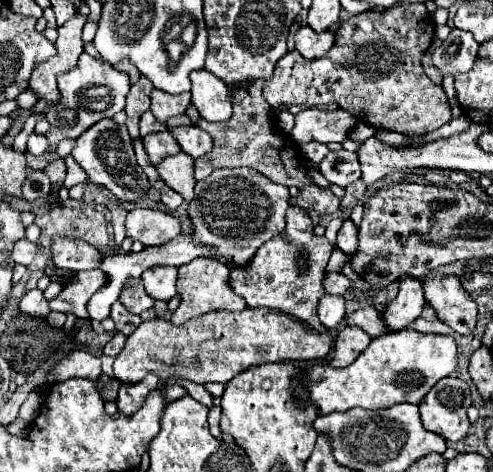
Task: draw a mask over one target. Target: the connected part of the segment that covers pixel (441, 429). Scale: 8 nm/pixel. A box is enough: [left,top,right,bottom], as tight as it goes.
[419,377,471,441]

